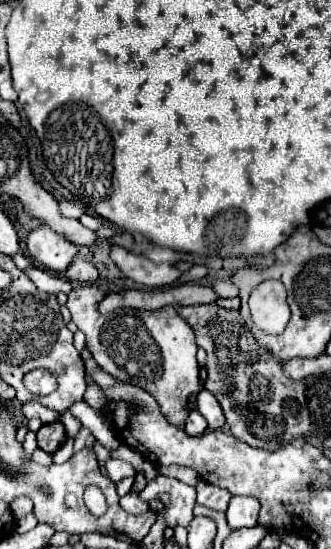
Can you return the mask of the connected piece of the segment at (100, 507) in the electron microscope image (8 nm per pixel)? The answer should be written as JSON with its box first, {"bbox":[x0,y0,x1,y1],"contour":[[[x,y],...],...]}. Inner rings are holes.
{"bbox":[83,486,108,516],"contour":[[[88,486],[84,491],[83,498],[87,508],[94,515],[102,516],[108,509],[103,493],[96,486]]]}

